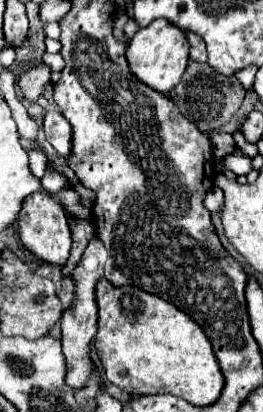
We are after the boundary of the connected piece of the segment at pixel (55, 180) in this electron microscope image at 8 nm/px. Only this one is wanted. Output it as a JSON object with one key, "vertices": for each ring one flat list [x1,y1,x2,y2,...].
{"vertices":[[46,171,46,175,42,177,42,187,44,187,44,191,50,193,52,197,54,197,62,187,64,187,64,183,66,183,64,177,60,177,60,175,52,173,52,171,50,171,50,173]]}

